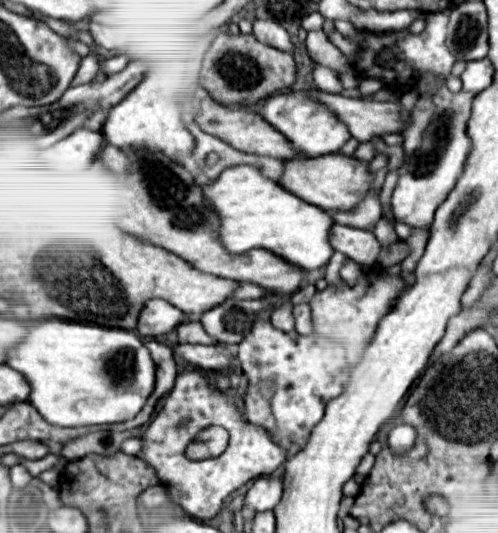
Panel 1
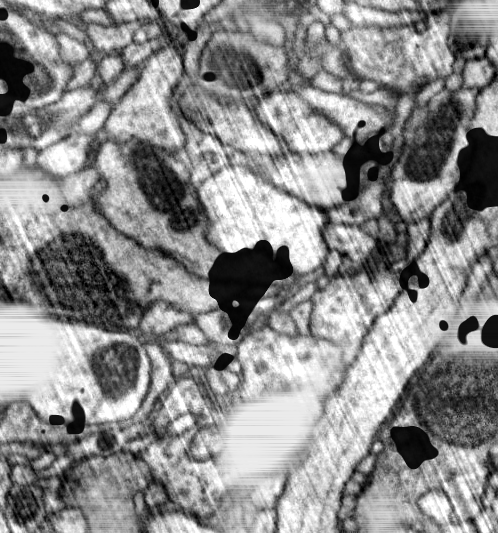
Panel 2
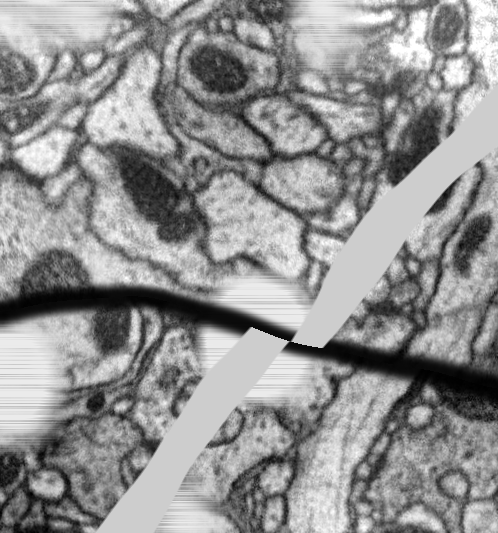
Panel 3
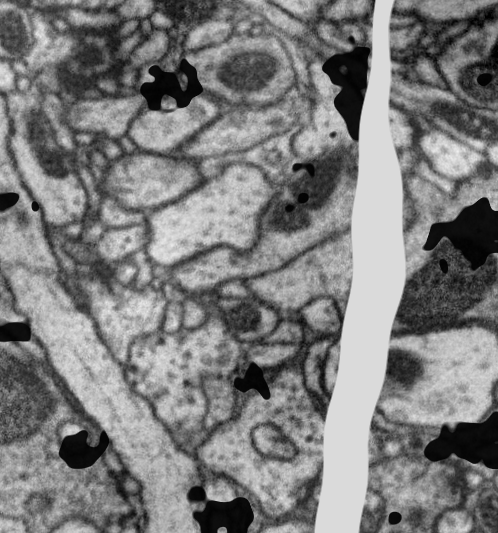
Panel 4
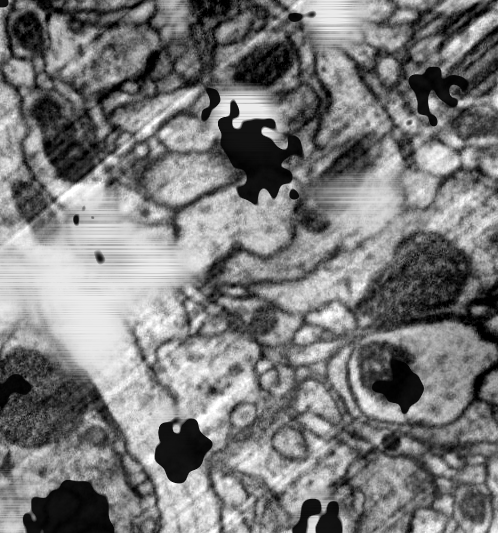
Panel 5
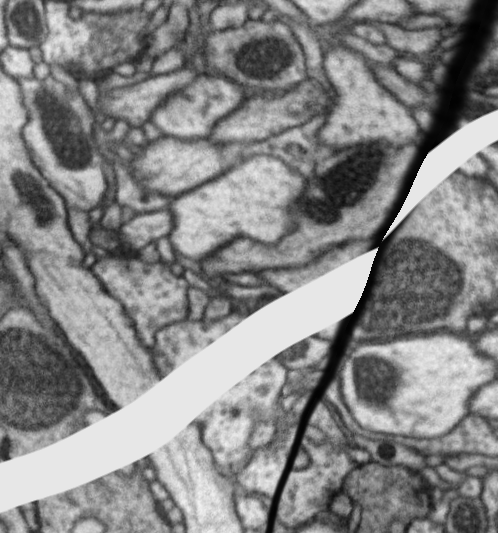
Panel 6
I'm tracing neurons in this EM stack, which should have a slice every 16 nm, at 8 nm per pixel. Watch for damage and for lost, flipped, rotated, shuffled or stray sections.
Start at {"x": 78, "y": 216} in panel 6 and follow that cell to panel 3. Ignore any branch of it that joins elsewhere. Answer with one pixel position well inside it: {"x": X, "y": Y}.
{"x": 427, "y": 279}

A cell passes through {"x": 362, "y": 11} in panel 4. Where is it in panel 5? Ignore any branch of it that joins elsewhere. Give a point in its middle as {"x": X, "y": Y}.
{"x": 369, "y": 5}

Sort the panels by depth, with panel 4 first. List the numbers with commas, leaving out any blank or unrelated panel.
4, 1, 3, 6, 2, 5

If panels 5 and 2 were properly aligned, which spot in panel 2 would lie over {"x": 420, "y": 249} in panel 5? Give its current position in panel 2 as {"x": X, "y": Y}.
{"x": 77, "y": 249}

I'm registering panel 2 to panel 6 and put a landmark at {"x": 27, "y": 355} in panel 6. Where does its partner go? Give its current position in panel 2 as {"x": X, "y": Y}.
{"x": 466, "y": 376}

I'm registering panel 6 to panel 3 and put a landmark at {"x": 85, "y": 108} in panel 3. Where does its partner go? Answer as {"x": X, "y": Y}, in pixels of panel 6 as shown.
{"x": 415, "y": 114}

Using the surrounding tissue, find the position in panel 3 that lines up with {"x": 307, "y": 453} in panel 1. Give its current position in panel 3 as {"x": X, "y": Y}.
{"x": 318, "y": 436}

